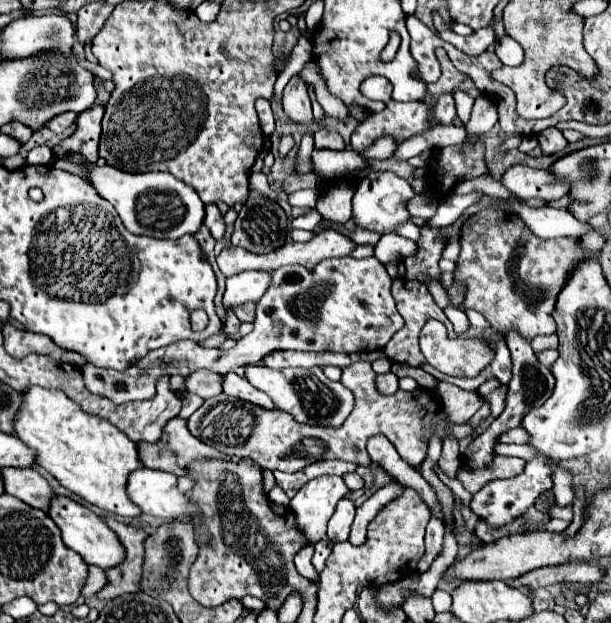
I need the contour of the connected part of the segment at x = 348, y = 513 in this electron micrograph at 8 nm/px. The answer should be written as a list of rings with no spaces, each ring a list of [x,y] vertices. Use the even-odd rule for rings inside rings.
[[[343,499],[331,521],[329,521],[329,529],[327,529],[327,537],[337,543],[337,541],[347,541],[349,539],[349,531],[351,531],[351,523],[353,523],[353,517],[355,517],[355,505],[349,501],[349,499]]]

